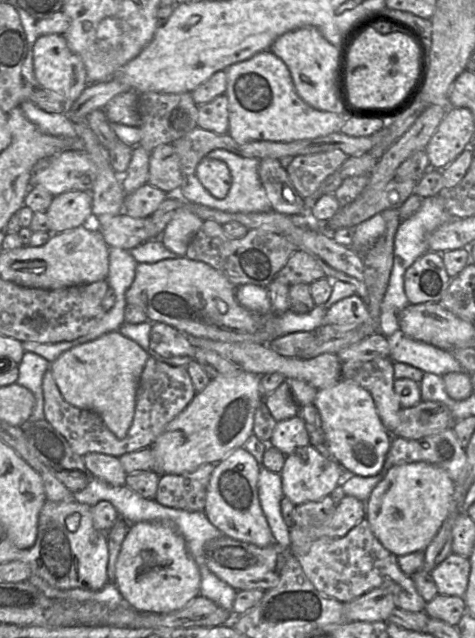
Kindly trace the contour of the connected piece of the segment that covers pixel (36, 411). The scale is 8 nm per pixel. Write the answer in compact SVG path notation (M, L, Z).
M25 352L17 367L19 375L16 383L30 390L36 399L29 421L45 419L42 382L45 372L51 368L51 363L40 355Z

